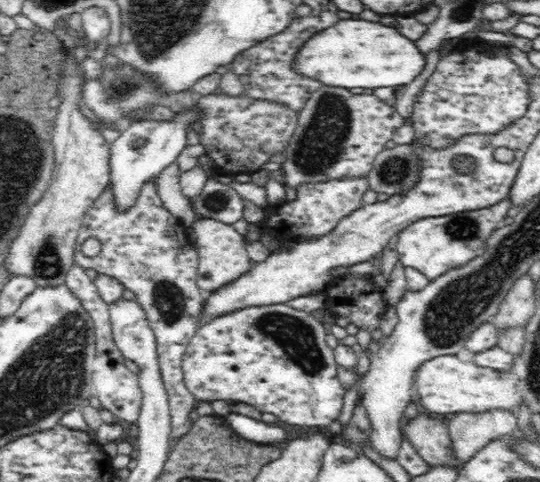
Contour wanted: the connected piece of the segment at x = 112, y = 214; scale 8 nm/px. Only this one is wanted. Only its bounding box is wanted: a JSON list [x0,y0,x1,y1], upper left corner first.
[74,175,207,442]

